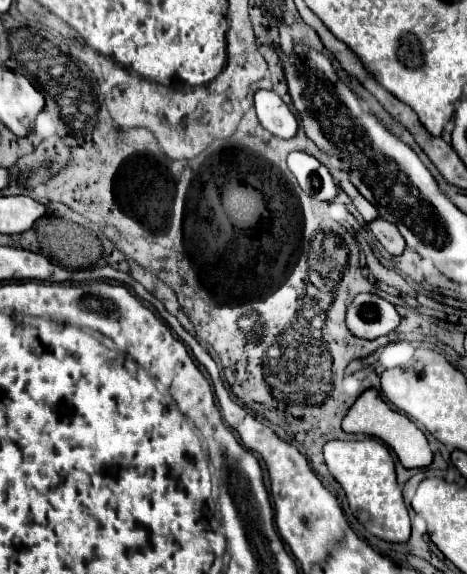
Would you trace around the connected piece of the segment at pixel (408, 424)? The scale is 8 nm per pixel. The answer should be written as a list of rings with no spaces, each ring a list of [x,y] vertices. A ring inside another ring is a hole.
[[[368,389],[356,399],[356,403],[350,407],[348,415],[342,419],[342,429],[346,433],[366,433],[366,435],[382,439],[388,447],[392,447],[392,451],[398,455],[400,463],[406,469],[428,467],[432,463],[432,451],[428,447],[426,435],[406,415],[390,409],[388,403],[380,397],[380,393],[376,389]]]

